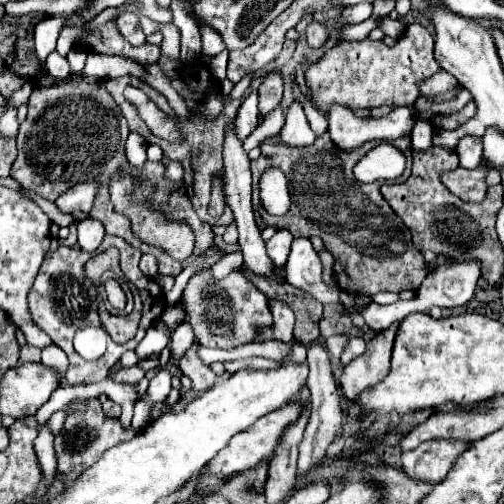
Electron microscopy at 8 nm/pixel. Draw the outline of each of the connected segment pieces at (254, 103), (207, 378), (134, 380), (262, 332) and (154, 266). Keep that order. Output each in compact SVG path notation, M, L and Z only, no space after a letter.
M252 90L250 96L242 100L242 106L238 110L238 118L236 118L238 138L248 138L256 126L258 126L258 92Z
M194 338L194 344L178 360L178 366L180 366L180 372L186 374L192 380L192 390L196 390L196 392L208 390L217 377L210 369L210 366L200 360L200 356L198 356L198 340L196 338Z
M136 364L136 366L130 366L130 368L122 368L114 374L114 380L116 382L126 382L126 384L138 384L142 378L144 378L144 370Z
M270 300L270 310L274 312L274 324L272 326L260 328L254 342L264 342L264 340L282 340L290 342L292 328L294 328L294 312L278 300Z
M142 254L140 268L144 270L144 274L146 274L148 278L156 278L156 276L158 276L158 260L156 260L152 254Z

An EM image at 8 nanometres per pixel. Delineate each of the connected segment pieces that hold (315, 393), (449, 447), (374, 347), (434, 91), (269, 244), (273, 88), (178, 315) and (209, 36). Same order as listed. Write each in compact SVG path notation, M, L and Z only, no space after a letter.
M314 344L312 348L308 348L308 366L310 366L310 376L306 386L310 388L310 400L312 400L312 414L310 414L310 422L306 426L304 438L300 442L300 458L298 458L298 474L304 474L310 466L318 464L324 454L326 448L330 446L330 442L334 440L334 436L338 434L344 414L340 408L340 394L336 388L336 382L332 378L332 370L330 370L330 354L320 348L318 344Z
M446 440L424 442L416 450L402 452L402 472L412 480L436 484L442 480L442 476L446 476L446 470L450 470L454 458L458 458L466 446L470 444Z
M398 324L390 326L388 330L368 340L366 352L354 358L350 364L346 364L340 376L340 390L350 404L356 404L358 396L364 390L370 390L378 382L382 382L390 372L390 354L392 354L396 326Z
M440 70L440 72L436 72L434 76L422 80L422 82L418 84L418 90L420 90L420 94L422 94L424 98L436 98L436 96L440 96L440 94L444 94L444 92L454 90L456 84L458 84L458 80L456 80L452 74L448 74L446 70Z
M280 228L270 240L266 240L266 254L276 266L284 266L290 252L292 234L286 228Z
M278 70L270 72L262 80L262 84L258 88L258 92L260 92L260 114L266 116L270 110L274 110L280 104L280 100L282 100L282 84L284 84L282 74Z
M179 305L175 308L166 308L163 312L161 319L166 324L170 337L176 330L176 328L181 324L183 318L186 314L186 308L184 305Z
M202 30L202 54L216 56L222 50L224 50L222 38L218 38L218 34L214 34L214 30Z

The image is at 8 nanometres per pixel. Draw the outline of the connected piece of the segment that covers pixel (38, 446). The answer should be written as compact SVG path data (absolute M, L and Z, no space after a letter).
M44 424L38 430L38 438L34 440L34 450L40 462L40 468L44 472L44 482L50 486L50 482L56 476L56 458L54 458L54 434L50 432L48 424Z

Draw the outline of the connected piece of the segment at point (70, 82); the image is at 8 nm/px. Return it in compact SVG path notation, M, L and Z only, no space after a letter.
M82 72L70 74L64 80L42 74L34 82L28 100L28 116L18 130L18 158L12 164L10 178L52 202L74 184L94 180L98 192L90 218L100 220L106 234L128 234L124 238L138 244L138 238L132 236L130 220L124 214L116 214L108 198L110 176L120 168L128 168L124 154L126 138L128 122L122 116L120 106L108 94L104 80L88 78Z

